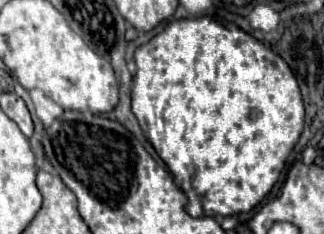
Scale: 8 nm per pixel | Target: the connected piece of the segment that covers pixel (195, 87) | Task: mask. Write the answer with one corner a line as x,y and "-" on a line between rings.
210,16
174,20
134,54
138,72
132,112
186,194
186,212
194,218
234,216
256,208
276,184
304,128
304,104
290,66
250,34
230,29

